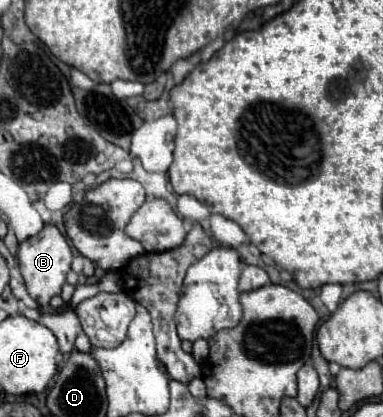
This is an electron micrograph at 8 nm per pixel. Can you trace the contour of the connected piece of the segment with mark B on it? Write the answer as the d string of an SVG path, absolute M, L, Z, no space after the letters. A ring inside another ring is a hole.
M45 226L37 236L31 236L19 244L17 262L19 262L21 274L23 274L27 292L31 294L31 298L35 298L41 304L41 308L49 306L49 300L55 294L61 294L61 288L65 284L65 276L71 268L71 260L73 260L71 246L67 244L65 236L55 226Z

